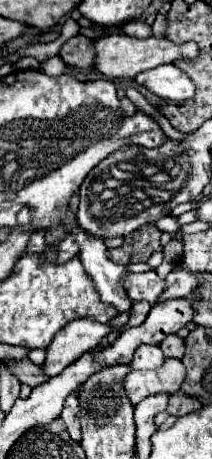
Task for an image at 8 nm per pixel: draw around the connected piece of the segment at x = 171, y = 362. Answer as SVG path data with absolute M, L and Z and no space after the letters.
M168 358L158 370L146 370L146 372L132 370L124 378L124 390L130 402L136 406L146 396L152 396L158 392L166 392L166 394L178 392L184 380L184 374L186 374L184 364L180 360Z

